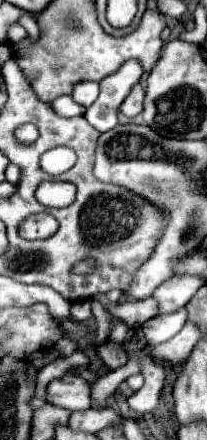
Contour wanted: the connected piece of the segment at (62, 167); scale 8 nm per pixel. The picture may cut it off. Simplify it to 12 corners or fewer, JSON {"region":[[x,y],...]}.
{"region":[[57,147],[43,155],[43,171],[61,175],[77,161],[73,149]]}

